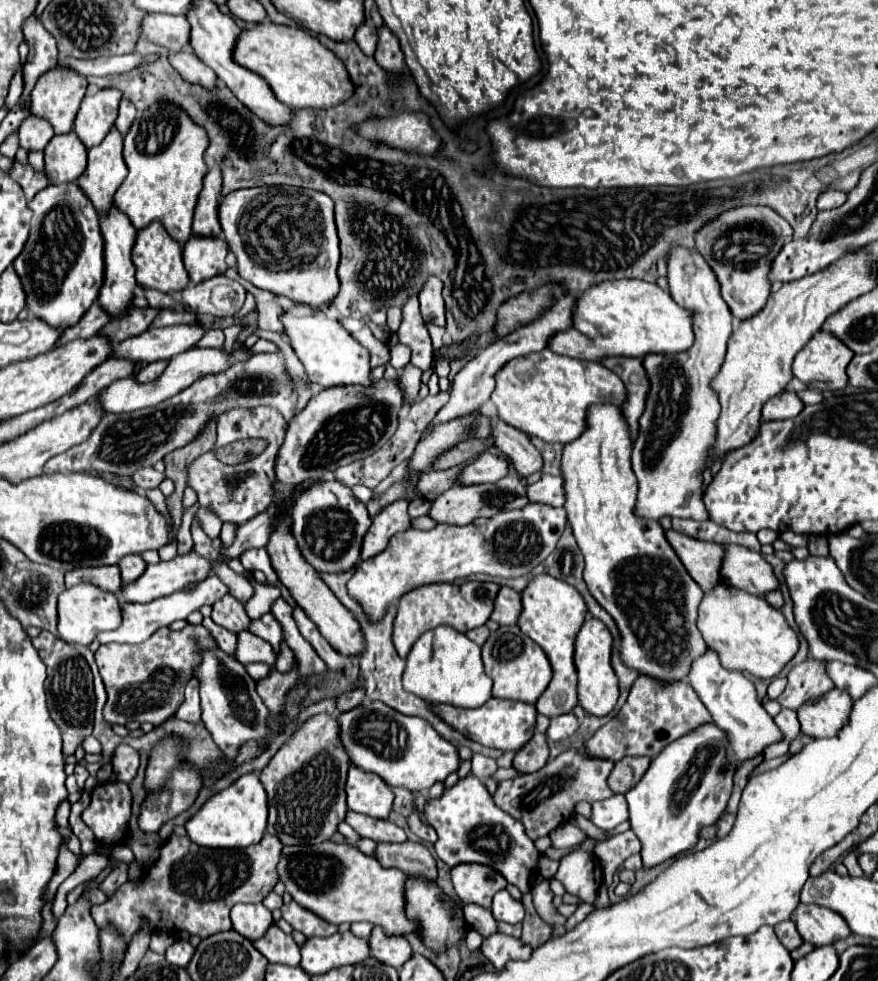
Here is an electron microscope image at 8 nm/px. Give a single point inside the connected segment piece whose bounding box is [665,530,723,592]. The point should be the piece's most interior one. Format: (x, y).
(702, 559)

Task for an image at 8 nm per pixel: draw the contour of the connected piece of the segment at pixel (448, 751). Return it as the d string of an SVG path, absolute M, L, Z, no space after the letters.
M367 700L347 712L339 712L337 724L339 724L341 744L347 750L351 764L355 764L357 768L361 768L365 772L379 774L389 786L401 786L405 790L419 790L419 792L429 790L435 782L445 780L451 772L455 772L459 768L461 760L459 760L457 748L451 742L447 742L445 738L441 738L425 718L405 716L379 700Z

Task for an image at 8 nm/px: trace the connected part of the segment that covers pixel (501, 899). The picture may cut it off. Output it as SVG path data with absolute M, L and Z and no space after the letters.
M499 890L493 896L491 912L493 912L493 916L495 916L497 922L509 922L509 924L517 924L525 916L521 902L515 900L515 898L511 898L511 894L507 890Z

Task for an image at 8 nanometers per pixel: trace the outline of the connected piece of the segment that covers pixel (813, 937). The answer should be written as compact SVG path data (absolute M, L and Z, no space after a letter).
M799 904L791 914L791 920L797 924L801 938L813 944L815 948L829 946L837 940L845 940L851 934L847 922L843 922L839 914L823 910L821 906Z

